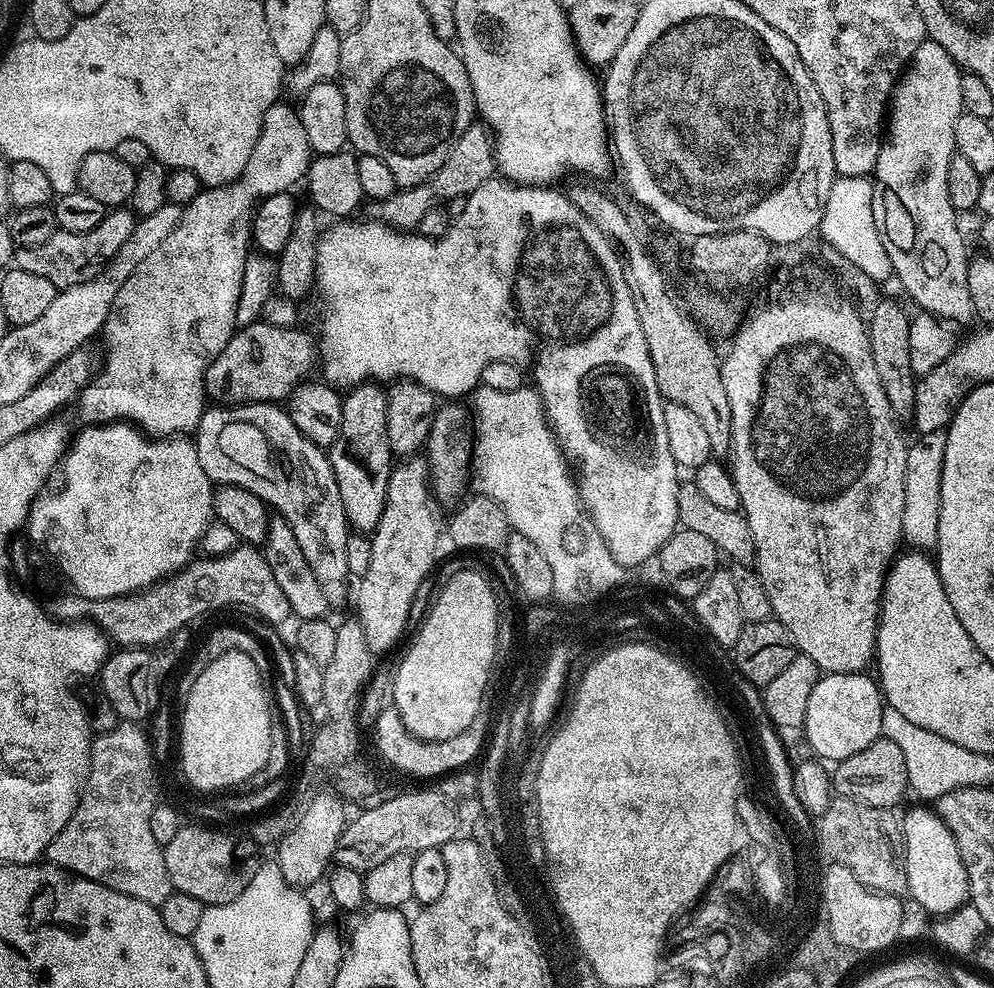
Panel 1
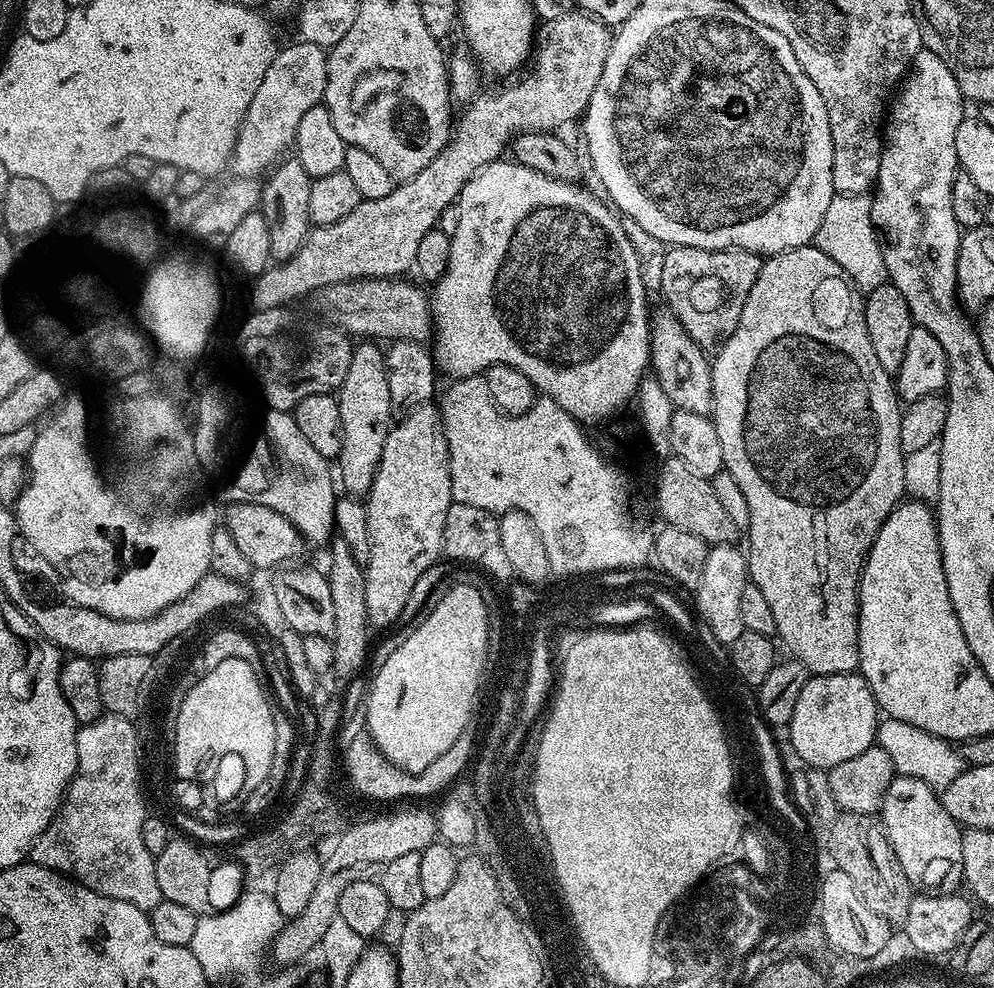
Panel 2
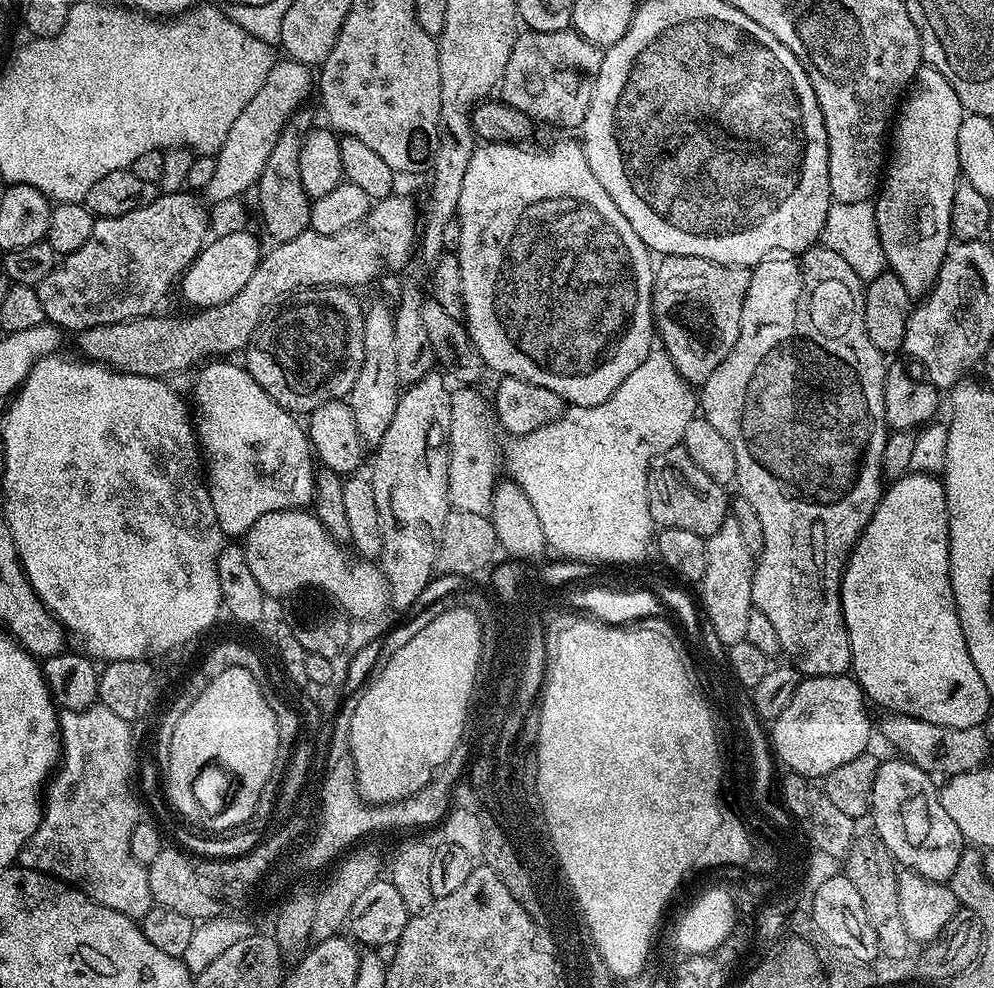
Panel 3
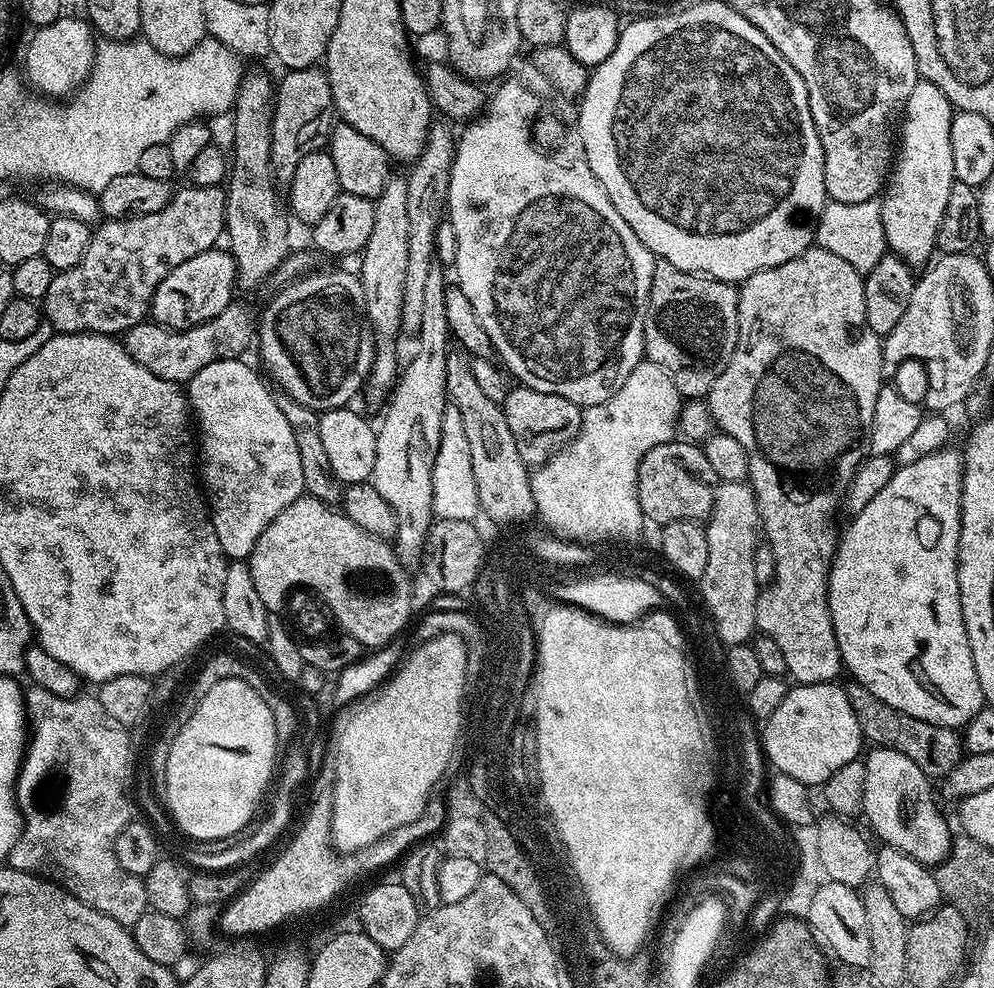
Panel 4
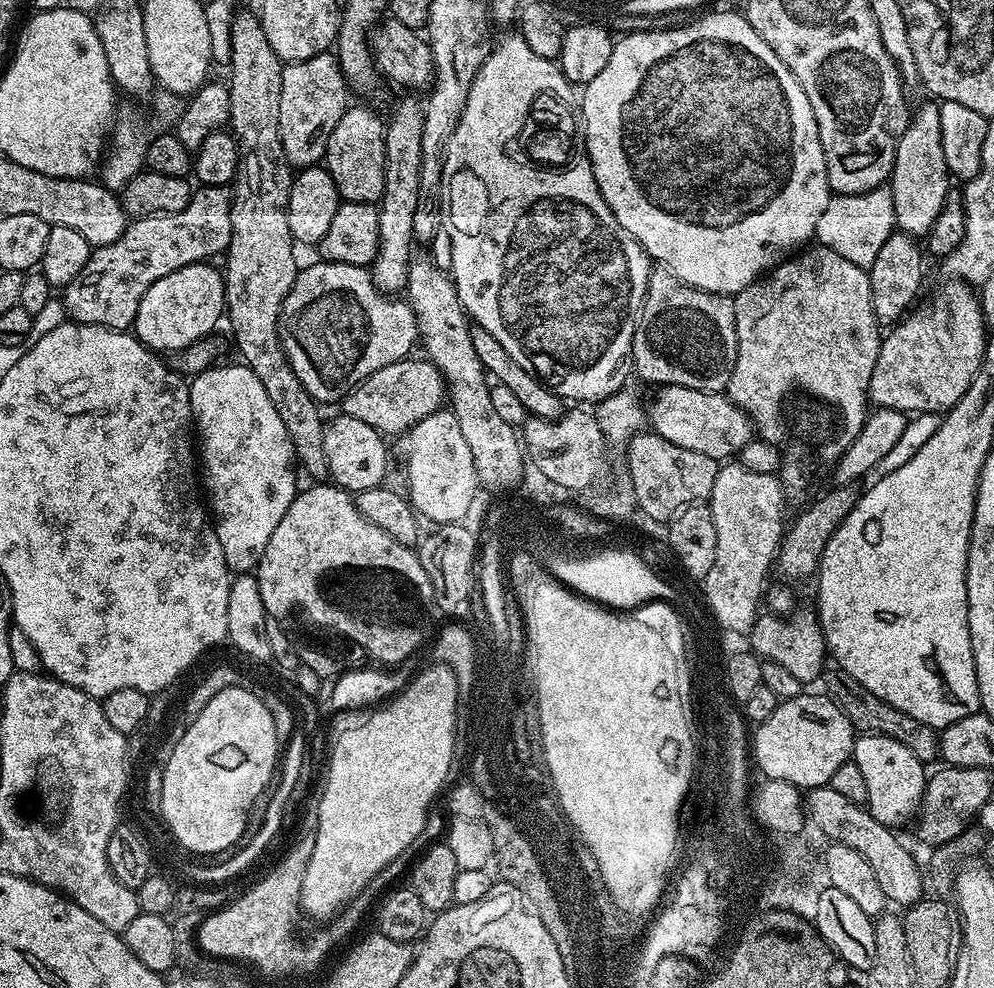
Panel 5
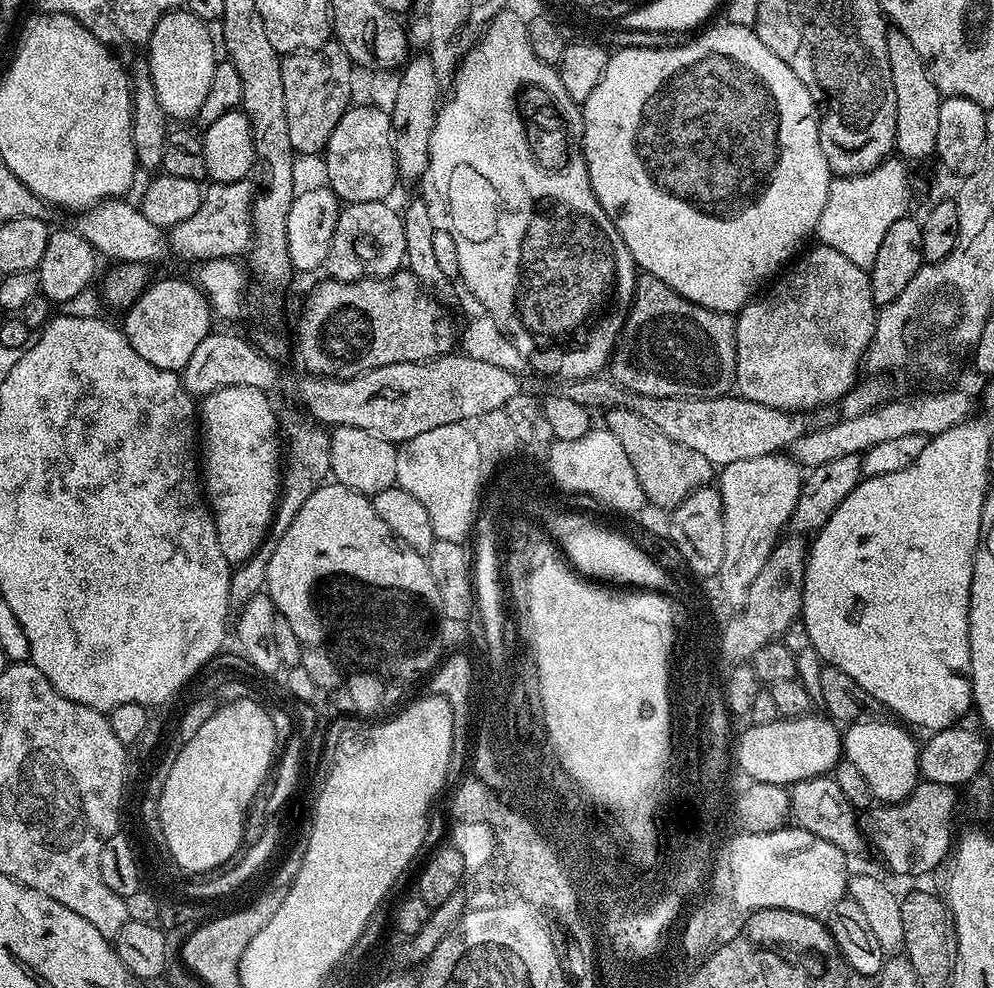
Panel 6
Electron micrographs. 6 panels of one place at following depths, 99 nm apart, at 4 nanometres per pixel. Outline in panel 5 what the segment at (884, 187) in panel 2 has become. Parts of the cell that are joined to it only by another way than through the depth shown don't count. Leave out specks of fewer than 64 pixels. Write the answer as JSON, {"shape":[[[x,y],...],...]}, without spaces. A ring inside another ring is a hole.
{"shape":[[[928,102],[909,119],[908,129],[898,142],[894,166],[890,177],[890,187],[894,198],[896,228],[909,236],[927,237],[938,210],[950,187],[950,173],[946,158],[942,154],[942,126],[940,125],[940,104]]]}

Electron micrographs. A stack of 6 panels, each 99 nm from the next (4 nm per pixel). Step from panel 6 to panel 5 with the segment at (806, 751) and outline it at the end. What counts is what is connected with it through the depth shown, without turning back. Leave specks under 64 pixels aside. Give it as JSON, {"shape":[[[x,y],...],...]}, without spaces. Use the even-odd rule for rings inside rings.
{"shape":[[[801,694],[777,703],[774,714],[755,729],[750,752],[767,779],[782,778],[811,790],[831,785],[834,770],[851,757],[853,743],[853,726],[831,698]]]}

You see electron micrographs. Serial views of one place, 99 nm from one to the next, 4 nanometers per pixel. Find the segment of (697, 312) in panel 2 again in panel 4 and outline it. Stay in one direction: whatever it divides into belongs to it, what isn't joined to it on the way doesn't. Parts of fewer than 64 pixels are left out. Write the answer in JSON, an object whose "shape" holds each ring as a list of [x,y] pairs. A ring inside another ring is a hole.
{"shape":[[[656,260],[644,319],[644,354],[674,378],[681,397],[707,397],[714,378],[726,370],[726,362],[730,362],[730,354],[734,354],[740,333],[739,297],[736,284],[678,270],[678,266],[670,266],[670,262]]]}

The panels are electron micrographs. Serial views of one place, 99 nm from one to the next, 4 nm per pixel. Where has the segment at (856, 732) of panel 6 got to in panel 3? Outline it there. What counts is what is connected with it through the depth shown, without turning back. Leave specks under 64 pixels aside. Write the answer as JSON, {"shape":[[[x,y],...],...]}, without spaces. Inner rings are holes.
{"shape":[[[885,759],[874,774],[870,821],[876,827],[875,835],[884,843],[886,850],[892,853],[893,860],[901,869],[922,874],[922,878],[948,882],[954,874],[961,852],[966,848],[965,838],[942,807],[937,781],[909,760],[896,759]]]}

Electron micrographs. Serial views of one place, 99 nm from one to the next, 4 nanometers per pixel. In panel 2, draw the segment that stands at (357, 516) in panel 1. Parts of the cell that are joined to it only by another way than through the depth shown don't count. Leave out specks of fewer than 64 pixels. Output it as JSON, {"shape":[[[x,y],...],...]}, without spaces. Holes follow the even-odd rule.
{"shape":[[[360,342],[353,347],[350,370],[346,370],[346,378],[338,389],[338,399],[344,423],[344,446],[338,457],[338,480],[345,493],[366,494],[372,488],[386,438],[394,427],[388,361],[385,349],[379,343]]]}

